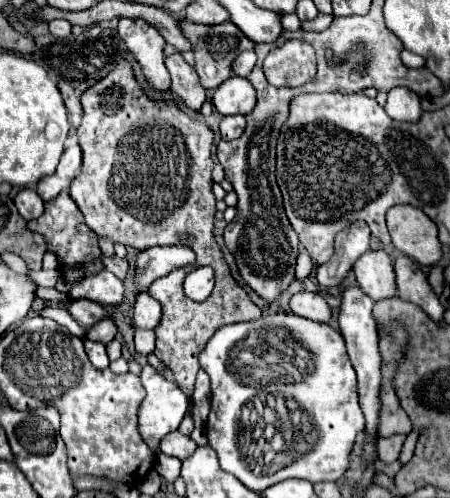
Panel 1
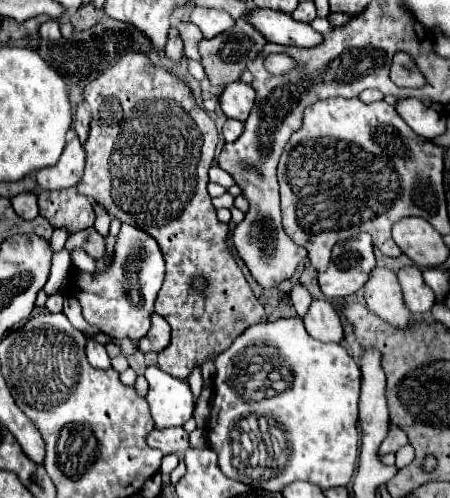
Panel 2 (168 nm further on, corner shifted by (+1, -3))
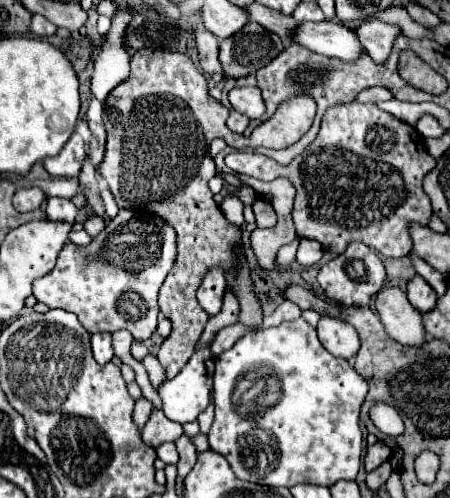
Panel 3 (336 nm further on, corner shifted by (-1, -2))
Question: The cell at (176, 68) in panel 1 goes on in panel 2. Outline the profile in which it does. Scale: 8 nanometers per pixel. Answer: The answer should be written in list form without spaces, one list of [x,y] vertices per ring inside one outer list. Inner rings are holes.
[[[175,27],[169,31],[169,41],[165,45],[165,55],[171,63],[179,63],[183,59],[183,43],[179,41],[179,33],[175,33]]]

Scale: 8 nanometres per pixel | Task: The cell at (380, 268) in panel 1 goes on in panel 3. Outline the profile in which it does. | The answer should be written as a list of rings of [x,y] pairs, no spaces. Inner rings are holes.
[[[385,288],[375,298],[375,308],[385,326],[385,332],[403,346],[423,346],[425,328],[421,322],[421,312],[413,308],[401,288]]]

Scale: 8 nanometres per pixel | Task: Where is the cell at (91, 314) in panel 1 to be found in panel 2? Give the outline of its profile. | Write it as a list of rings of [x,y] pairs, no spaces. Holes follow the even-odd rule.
[[[121,225],[111,269],[97,275],[77,273],[73,295],[79,299],[83,307],[83,317],[89,325],[95,325],[101,333],[113,339],[127,337],[137,341],[151,327],[149,315],[153,313],[153,303],[157,291],[163,285],[163,277],[165,277],[165,259],[155,239],[151,239],[137,227]],[[131,277],[135,277],[137,283],[131,283]]]

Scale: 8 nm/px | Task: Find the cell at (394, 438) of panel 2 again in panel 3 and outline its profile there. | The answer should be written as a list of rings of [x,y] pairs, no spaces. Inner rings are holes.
[[[381,440],[375,442],[373,446],[367,446],[367,454],[365,454],[365,470],[371,472],[377,466],[381,466],[385,460],[389,460],[391,456],[391,448],[385,446]]]

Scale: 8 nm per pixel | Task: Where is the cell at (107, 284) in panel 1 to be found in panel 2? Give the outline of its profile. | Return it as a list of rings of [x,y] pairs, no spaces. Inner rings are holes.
[[[73,251],[71,259],[73,259],[73,263],[75,263],[75,267],[79,271],[85,271],[85,273],[95,273],[97,271],[95,261],[87,253],[83,253],[83,251]]]

